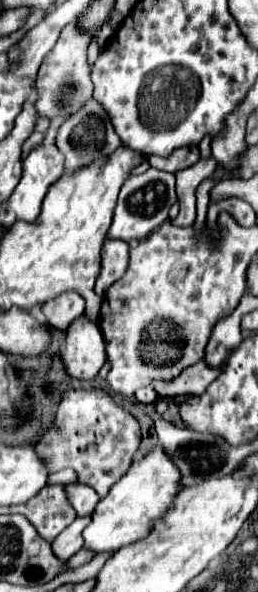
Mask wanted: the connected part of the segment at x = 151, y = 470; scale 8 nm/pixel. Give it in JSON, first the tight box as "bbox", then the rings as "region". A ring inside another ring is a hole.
{"bbox":[84,447,180,551],"region":[[[154,447],[150,453],[146,453],[140,461],[132,463],[128,473],[120,477],[118,483],[112,485],[110,493],[96,505],[92,513],[92,523],[84,529],[84,545],[100,551],[118,551],[124,545],[130,545],[146,533],[150,533],[150,525],[174,505],[174,497],[180,493],[180,469],[176,469],[172,457],[160,449]]]}

